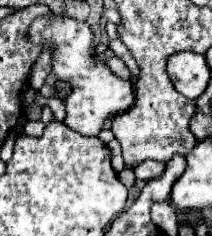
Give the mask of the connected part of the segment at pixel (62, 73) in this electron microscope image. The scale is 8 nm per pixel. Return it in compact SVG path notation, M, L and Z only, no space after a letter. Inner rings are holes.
M39 18L29 28L29 38L35 44L45 44L53 48L53 72L59 76L59 80L67 80L73 86L73 92L65 98L67 116L65 124L83 134L83 136L97 136L103 128L103 122L107 118L113 118L119 112L125 112L133 100L133 84L129 80L121 80L115 74L109 72L109 68L99 62L93 62L93 32L87 26L87 22L77 22L71 18Z

